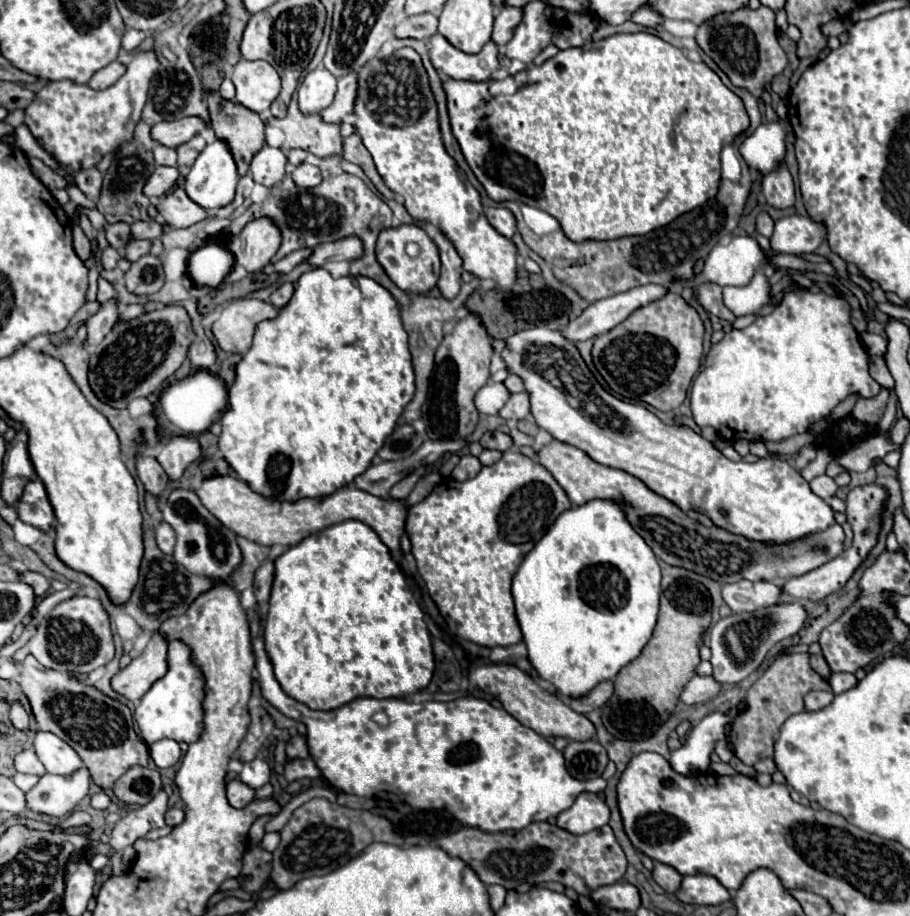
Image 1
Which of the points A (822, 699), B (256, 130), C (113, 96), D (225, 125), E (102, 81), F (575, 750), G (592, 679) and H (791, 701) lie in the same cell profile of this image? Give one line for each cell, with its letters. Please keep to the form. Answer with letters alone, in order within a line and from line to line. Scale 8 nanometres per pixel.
A
B D
C
E
F
G
H

